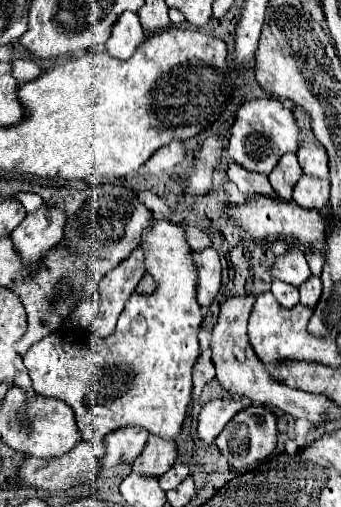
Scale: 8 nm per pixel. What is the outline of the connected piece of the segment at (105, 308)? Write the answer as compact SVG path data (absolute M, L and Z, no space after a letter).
M135 249L122 264L109 271L99 282L100 313L90 327L90 331L98 337L114 333L118 315L122 313L126 301L134 293L134 287L137 287L144 275L143 258L143 249Z

